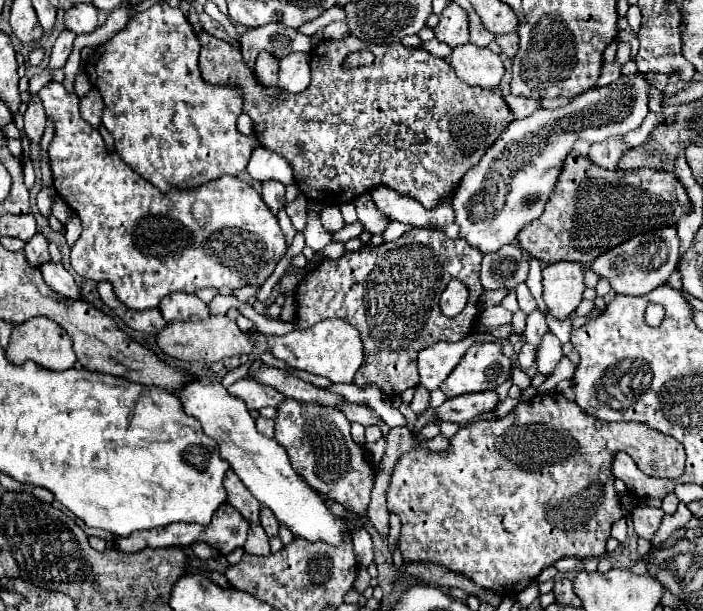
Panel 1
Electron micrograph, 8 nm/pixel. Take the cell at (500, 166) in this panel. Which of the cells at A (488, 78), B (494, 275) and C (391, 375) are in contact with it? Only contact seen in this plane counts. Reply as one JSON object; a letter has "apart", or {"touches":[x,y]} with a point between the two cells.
{"A":"apart","B":{"touches":[499,248]},"C":{"touches":[471,245]}}

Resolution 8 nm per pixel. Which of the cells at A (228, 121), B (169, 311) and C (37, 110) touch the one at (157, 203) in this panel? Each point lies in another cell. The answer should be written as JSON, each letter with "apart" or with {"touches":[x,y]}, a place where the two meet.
{"A":{"touches":[171,187]},"B":{"touches":[174,292]},"C":{"touches":[42,105]}}

